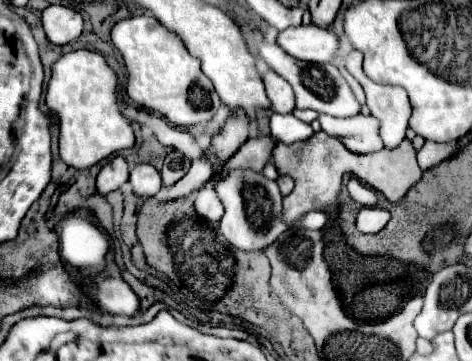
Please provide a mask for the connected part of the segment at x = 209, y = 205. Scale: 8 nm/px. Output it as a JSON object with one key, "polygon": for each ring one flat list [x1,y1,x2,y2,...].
{"polygon":[[209,184,197,192,195,210,197,210,197,214,199,214,203,220,207,220,209,224,221,220,221,216,223,216,223,206,221,206,221,200,219,200,217,192,213,192,213,188,211,188]]}

